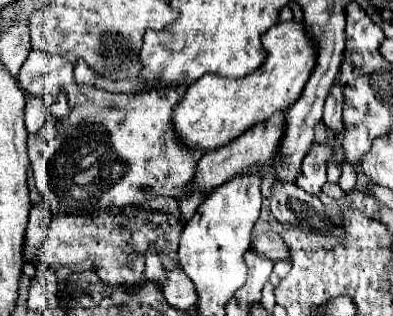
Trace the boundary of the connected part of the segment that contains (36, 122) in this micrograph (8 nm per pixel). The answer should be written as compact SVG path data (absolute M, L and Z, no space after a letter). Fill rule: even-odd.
M30 94L28 96L28 102L26 102L26 130L30 134L38 132L44 124L44 114L46 114L46 106L42 104L42 98L38 98L36 94Z

